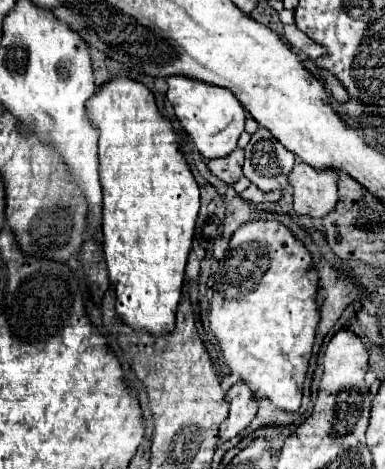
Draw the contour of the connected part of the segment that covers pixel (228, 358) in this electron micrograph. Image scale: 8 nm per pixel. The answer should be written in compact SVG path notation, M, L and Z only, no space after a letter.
M258 220L240 226L230 238L228 250L214 274L208 320L210 332L222 350L224 364L230 374L246 382L254 394L270 400L282 412L296 412L300 408L304 376L320 320L316 310L316 288L318 274L312 268L310 252L292 236L286 226L274 220Z

